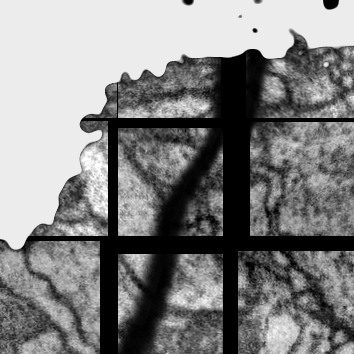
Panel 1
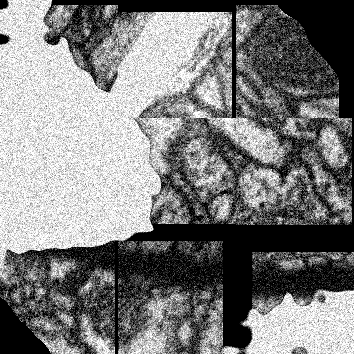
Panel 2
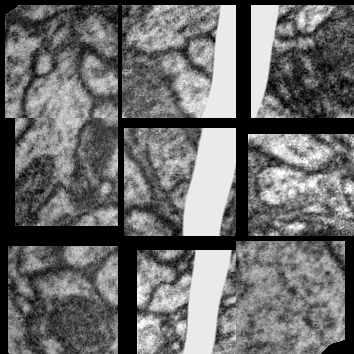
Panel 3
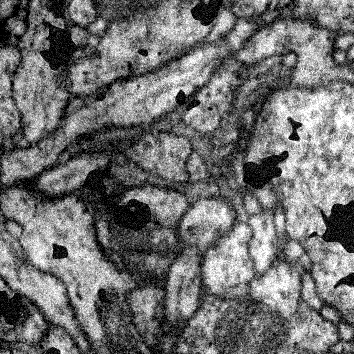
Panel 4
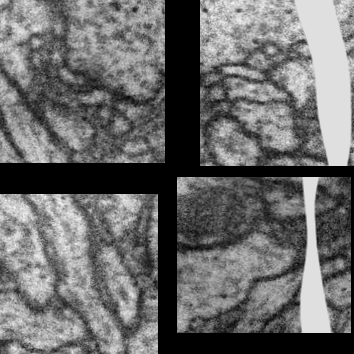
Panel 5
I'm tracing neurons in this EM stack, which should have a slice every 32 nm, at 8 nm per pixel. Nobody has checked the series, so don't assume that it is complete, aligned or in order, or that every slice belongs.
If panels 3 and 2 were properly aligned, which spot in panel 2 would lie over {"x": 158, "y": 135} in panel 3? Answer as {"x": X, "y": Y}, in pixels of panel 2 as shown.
{"x": 189, "y": 157}

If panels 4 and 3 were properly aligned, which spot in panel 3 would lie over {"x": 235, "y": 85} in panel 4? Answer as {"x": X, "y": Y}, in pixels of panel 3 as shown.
{"x": 319, "y": 198}

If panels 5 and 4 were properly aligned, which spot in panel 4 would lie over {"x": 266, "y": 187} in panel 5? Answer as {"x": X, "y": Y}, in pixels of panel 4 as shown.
{"x": 157, "y": 284}

